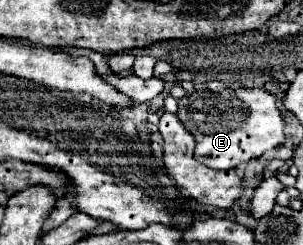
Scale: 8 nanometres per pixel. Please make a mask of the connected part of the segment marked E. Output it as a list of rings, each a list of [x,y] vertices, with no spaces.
[[[225,89],[221,93],[215,91],[195,91],[185,95],[183,99],[179,99],[179,111],[177,117],[181,119],[181,123],[187,127],[187,131],[191,131],[191,135],[195,135],[197,147],[195,147],[195,157],[201,159],[207,167],[213,169],[233,169],[239,163],[247,163],[253,157],[261,157],[265,151],[283,145],[285,143],[285,117],[281,115],[281,111],[277,109],[277,99],[273,93],[265,91],[265,89]]]

